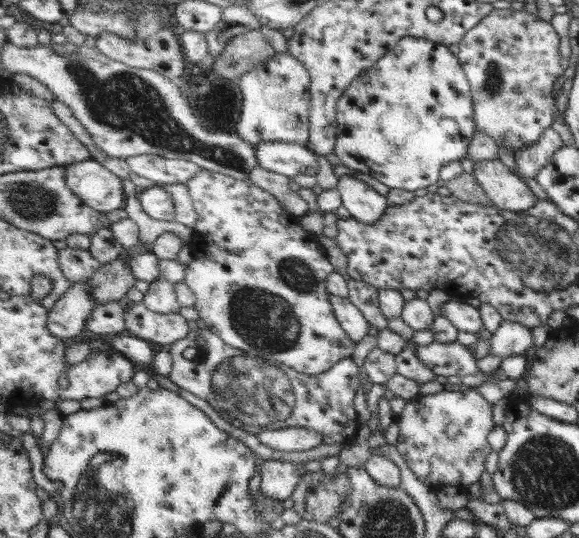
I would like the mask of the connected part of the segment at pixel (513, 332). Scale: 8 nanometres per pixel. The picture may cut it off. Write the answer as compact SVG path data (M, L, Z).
M504 319L490 335L490 355L505 359L510 355L530 354L535 348L531 330L524 325Z

